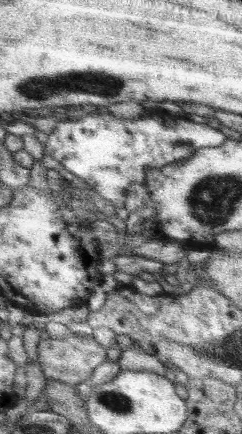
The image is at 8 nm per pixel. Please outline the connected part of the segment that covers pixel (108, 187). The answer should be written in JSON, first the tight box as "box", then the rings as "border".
{"box":[43,114,225,210],"border":[[[95,114],[60,122],[49,132],[43,154],[56,160],[67,172],[89,184],[101,198],[123,210],[127,187],[147,180],[147,170],[190,158],[195,150],[217,147],[225,143],[225,134],[191,120],[175,120],[163,116],[147,118],[113,118],[111,114]]]}

